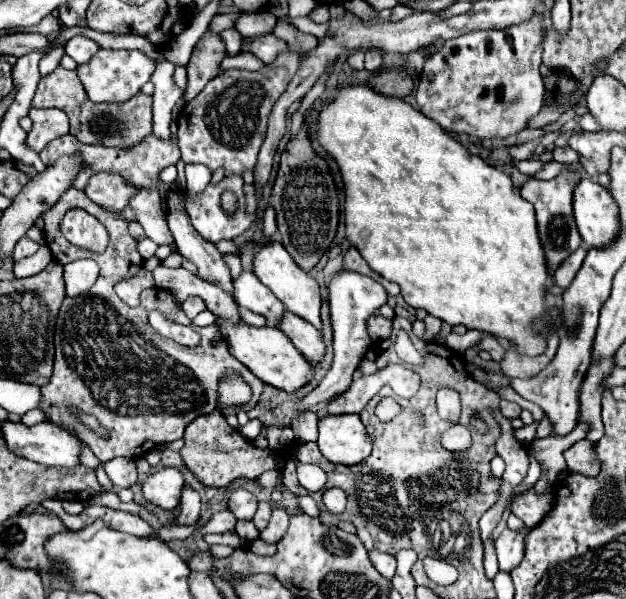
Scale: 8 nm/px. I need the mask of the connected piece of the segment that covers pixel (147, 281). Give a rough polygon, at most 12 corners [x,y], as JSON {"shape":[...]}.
{"shape":[[148,270],[115,285],[123,302],[140,304],[144,288],[154,287]]}

